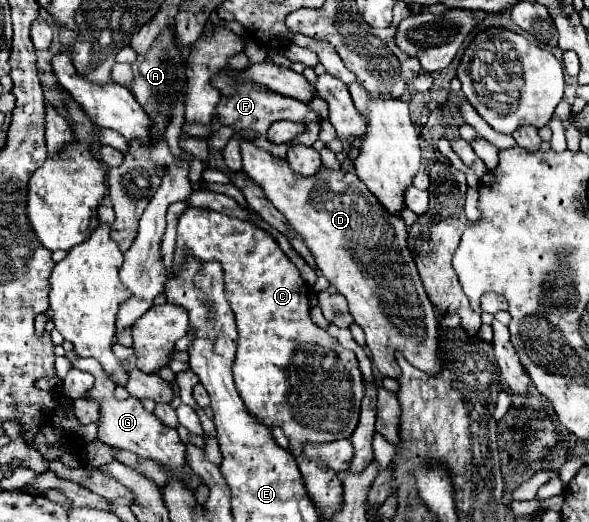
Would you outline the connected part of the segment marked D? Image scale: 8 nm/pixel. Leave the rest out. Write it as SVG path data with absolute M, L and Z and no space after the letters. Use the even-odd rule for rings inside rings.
M240 139L240 155L244 173L266 191L266 197L286 217L292 229L306 241L314 261L318 263L320 273L346 297L354 321L362 327L366 335L366 347L372 353L372 363L376 365L376 369L384 377L396 379L400 375L400 367L394 359L394 351L398 349L414 367L436 373L440 369L440 355L436 347L438 319L434 305L430 303L422 287L414 257L408 249L408 227L404 219L398 213L390 213L384 205L380 205L380 201L352 171L334 171L322 165L316 175L304 177L300 173L294 173L288 167L286 159L276 159L272 153L262 151L248 139Z

